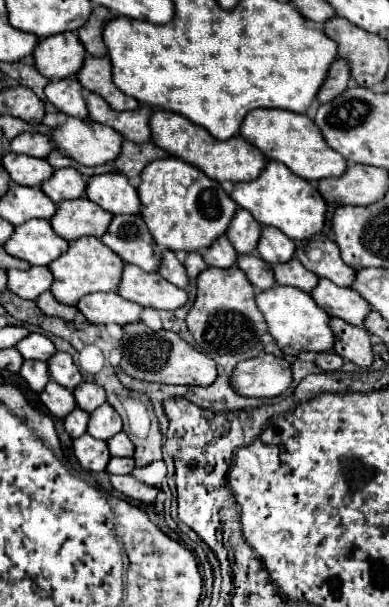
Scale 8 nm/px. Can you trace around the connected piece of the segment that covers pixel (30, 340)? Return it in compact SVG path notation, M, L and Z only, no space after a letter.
M30 333L16 345L16 349L24 355L24 359L38 359L38 361L48 361L56 353L54 343L40 333Z

